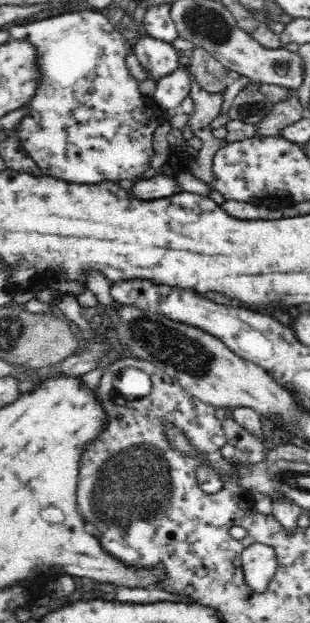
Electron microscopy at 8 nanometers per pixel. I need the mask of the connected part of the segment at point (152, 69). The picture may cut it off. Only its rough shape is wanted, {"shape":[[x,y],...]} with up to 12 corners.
{"shape":[[145,34],[136,55],[148,79],[173,75],[184,60],[169,42]]}

